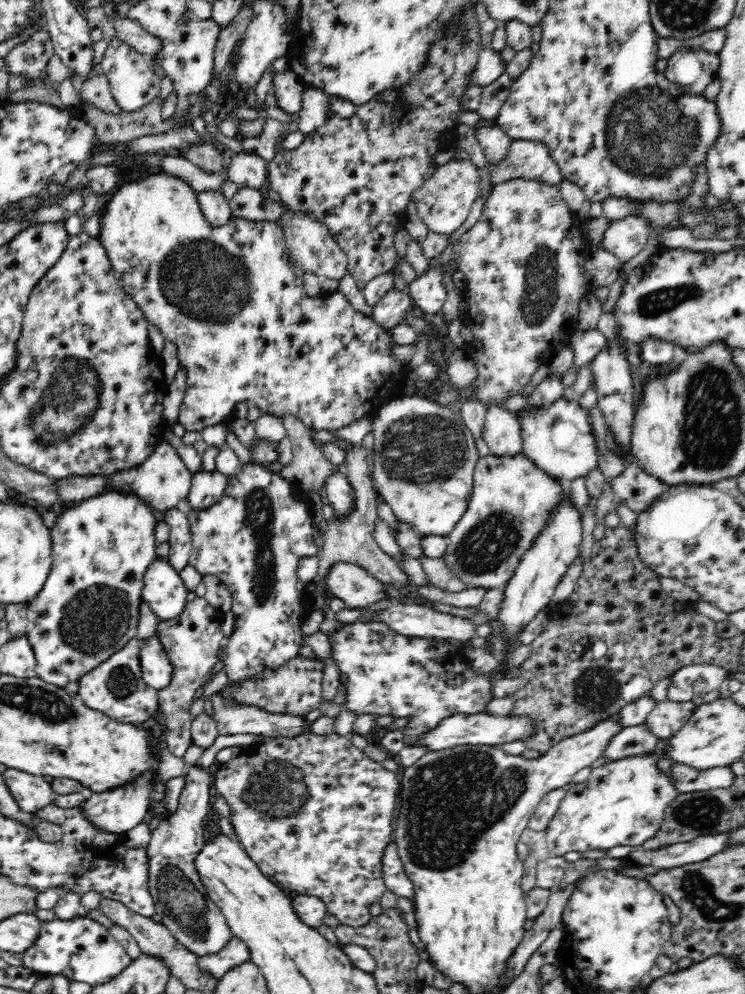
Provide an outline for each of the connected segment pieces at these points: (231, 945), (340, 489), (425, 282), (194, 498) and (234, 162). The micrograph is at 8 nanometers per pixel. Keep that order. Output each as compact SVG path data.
M232 937L220 952L198 957L198 964L216 978L222 978L229 970L250 960L248 945L241 938Z
M338 471L325 480L324 496L328 505L334 509L334 520L340 520L353 511L353 486L345 473Z
M429 268L420 278L414 279L406 287L410 299L414 302L413 306L418 307L424 315L436 315L439 317L443 304L447 300L449 292L444 288L444 285L442 285L442 275L438 272L442 272L442 269Z
M215 469L194 473L184 507L202 510L214 506L224 496L232 479L232 476L226 476Z
M241 152L232 156L224 169L227 180L235 182L239 188L258 189L266 183L268 161L254 153Z

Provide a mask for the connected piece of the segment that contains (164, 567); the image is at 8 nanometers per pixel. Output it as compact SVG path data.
M155 559L146 569L141 600L150 605L150 609L160 621L167 621L182 614L186 606L185 588L178 571L165 559Z

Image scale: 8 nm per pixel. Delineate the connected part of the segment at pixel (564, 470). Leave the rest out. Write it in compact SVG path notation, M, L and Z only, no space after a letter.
M562 397L551 405L535 411L522 409L516 415L522 424L522 455L528 457L538 469L542 469L550 477L567 483L580 476L589 475L590 470L598 467L598 452L590 414L576 401L568 401Z

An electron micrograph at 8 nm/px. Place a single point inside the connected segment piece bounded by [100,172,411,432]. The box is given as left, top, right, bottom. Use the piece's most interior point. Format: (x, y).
(230, 298)

